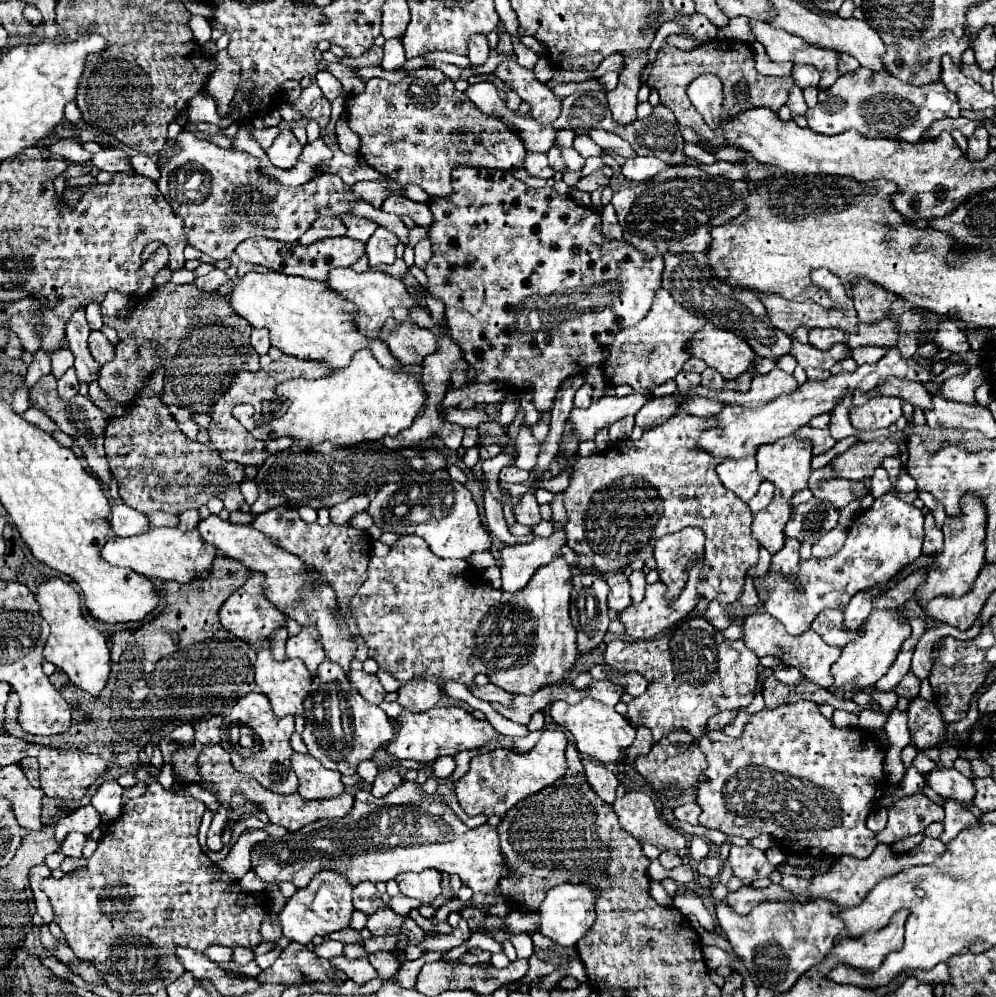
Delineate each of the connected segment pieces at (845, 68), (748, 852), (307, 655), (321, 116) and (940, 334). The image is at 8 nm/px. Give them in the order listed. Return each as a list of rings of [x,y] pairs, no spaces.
[[[840,55],[838,57],[838,73],[840,75],[854,73],[858,67],[860,67],[860,63],[854,57],[850,57],[850,55]]]
[[[752,845],[732,847],[728,855],[728,863],[732,865],[734,875],[742,879],[744,885],[750,885],[760,877],[768,877],[774,871],[774,867],[766,859],[766,853]]]
[[[306,625],[298,635],[290,637],[286,643],[286,657],[298,657],[304,661],[308,671],[316,671],[316,667],[326,659],[322,643],[318,639],[318,629],[314,625]]]
[[[312,83],[310,89],[302,91],[302,95],[294,107],[300,109],[306,119],[316,119],[320,123],[322,135],[324,135],[324,129],[330,121],[330,101],[320,93],[320,87],[316,83]]]
[[[946,319],[942,321],[938,327],[936,327],[936,337],[934,337],[934,343],[944,349],[944,351],[950,351],[950,353],[968,353],[970,351],[970,343],[966,339],[966,335],[956,327],[954,321]]]

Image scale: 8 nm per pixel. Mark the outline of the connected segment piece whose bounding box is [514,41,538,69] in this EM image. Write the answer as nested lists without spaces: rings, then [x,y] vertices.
[[[514,41],[514,53],[516,53],[516,57],[524,63],[524,67],[534,69],[534,65],[536,65],[536,61],[538,61],[538,55],[536,55],[534,51],[530,51],[530,49],[526,49],[522,43]]]

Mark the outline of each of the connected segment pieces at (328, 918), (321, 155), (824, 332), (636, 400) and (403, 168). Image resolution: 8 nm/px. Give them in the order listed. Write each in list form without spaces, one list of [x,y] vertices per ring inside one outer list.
[[[324,869],[320,871],[308,887],[298,889],[282,907],[282,911],[278,913],[280,917],[280,925],[282,925],[282,935],[288,941],[296,941],[302,945],[308,945],[314,937],[326,937],[332,931],[340,931],[344,927],[350,925],[352,913],[354,913],[354,905],[352,905],[352,883],[348,881],[348,877],[344,873],[338,871],[330,871]]]
[[[316,139],[316,141],[306,143],[306,145],[302,147],[302,153],[300,153],[298,159],[316,165],[316,163],[320,163],[320,161],[324,161],[324,159],[330,159],[330,157],[332,157],[332,151],[324,145],[322,139]]]
[[[828,327],[828,329],[810,329],[810,343],[818,349],[828,349],[834,343],[844,343],[846,333],[838,327]]]
[[[634,391],[626,397],[600,397],[598,401],[592,401],[588,409],[572,409],[568,415],[570,431],[580,441],[590,441],[596,437],[596,433],[604,427],[610,427],[612,423],[624,419],[626,415],[636,415],[636,411],[650,401],[650,391]]]
[[[418,69],[410,71],[402,83],[388,83],[384,79],[370,79],[364,93],[350,95],[346,101],[348,127],[360,137],[360,159],[372,169],[380,171],[388,179],[420,185],[430,197],[444,197],[452,193],[450,171],[458,165],[468,167],[490,167],[490,169],[516,169],[524,157],[526,149],[522,139],[508,129],[502,121],[492,115],[482,113],[462,91],[456,91],[452,81],[440,69]]]

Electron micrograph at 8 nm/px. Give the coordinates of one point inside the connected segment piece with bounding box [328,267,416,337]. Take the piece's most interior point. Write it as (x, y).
(377, 296)

